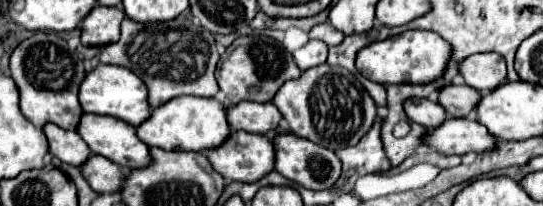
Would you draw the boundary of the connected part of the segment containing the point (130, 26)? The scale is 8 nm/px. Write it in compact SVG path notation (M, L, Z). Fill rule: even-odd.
M183 16L151 24L125 18L121 24L121 38L101 48L99 60L103 64L117 64L135 72L147 86L147 100L151 108L161 106L163 102L177 96L215 96L219 90L213 76L219 60L215 38L209 30Z

